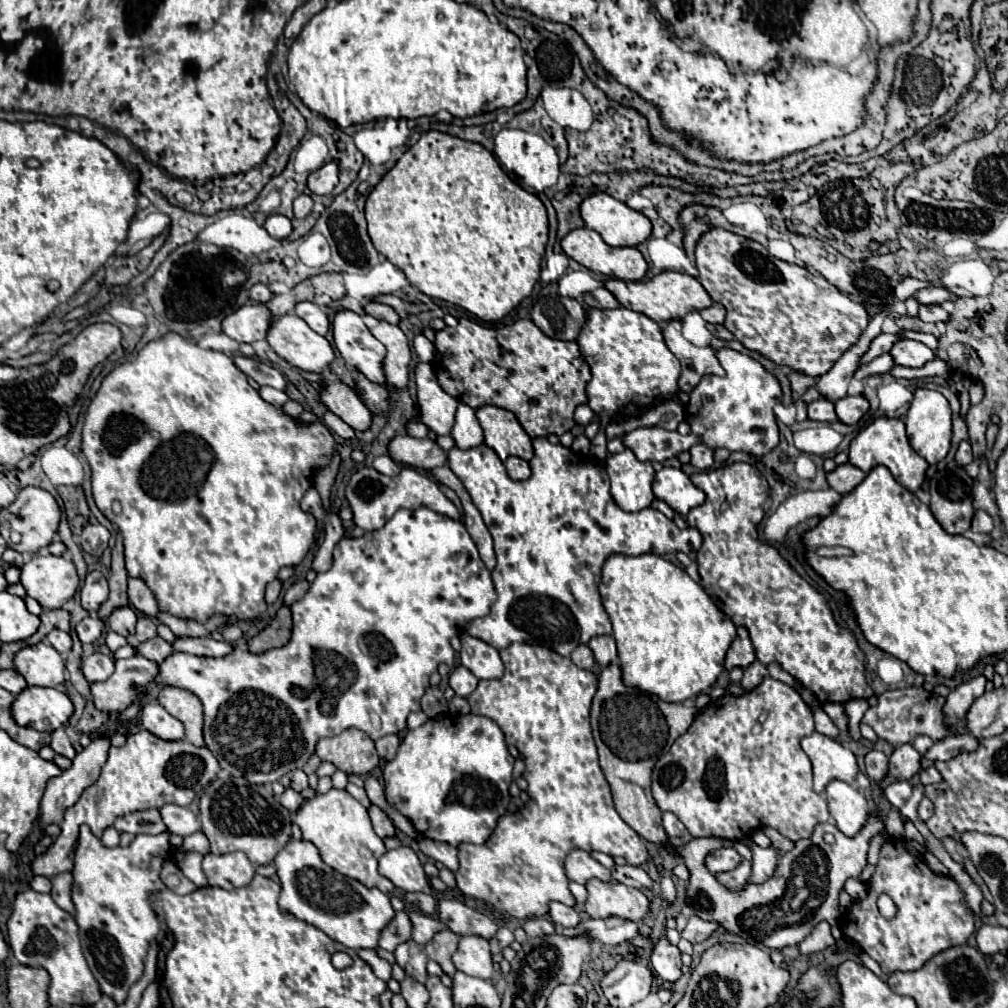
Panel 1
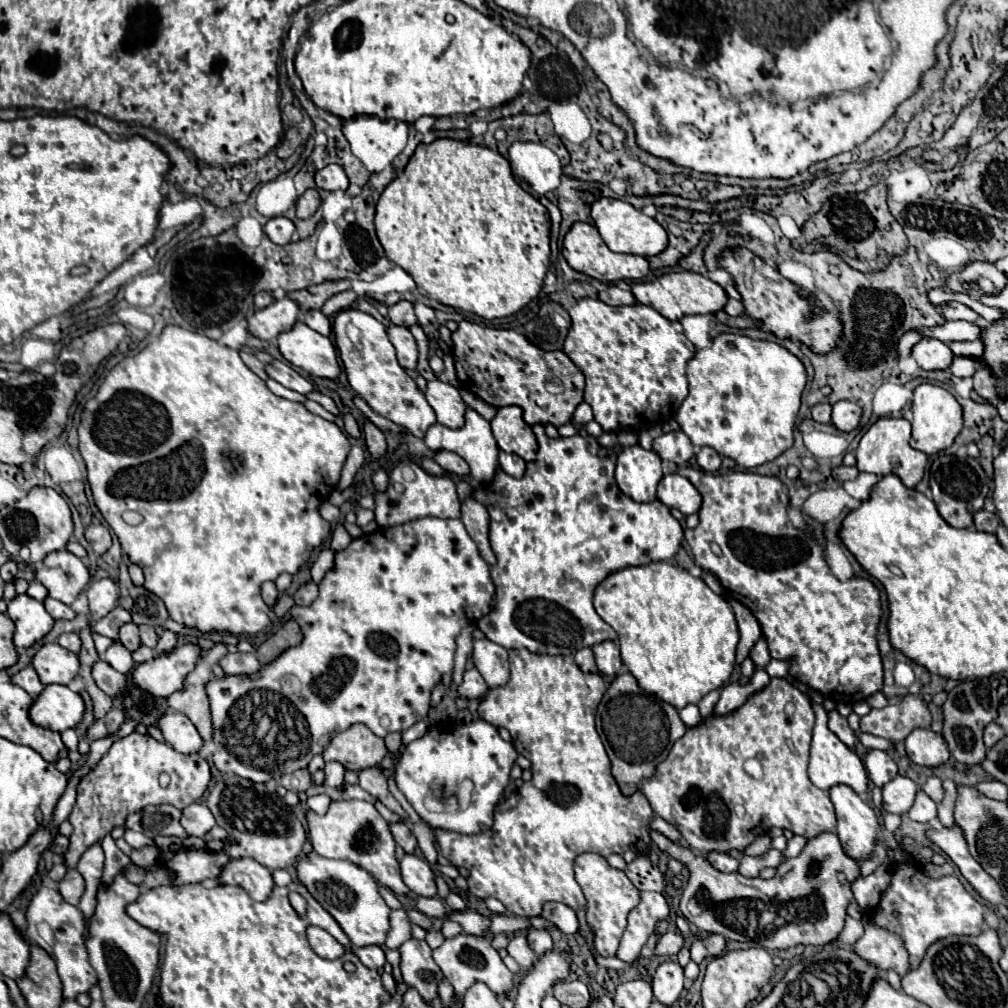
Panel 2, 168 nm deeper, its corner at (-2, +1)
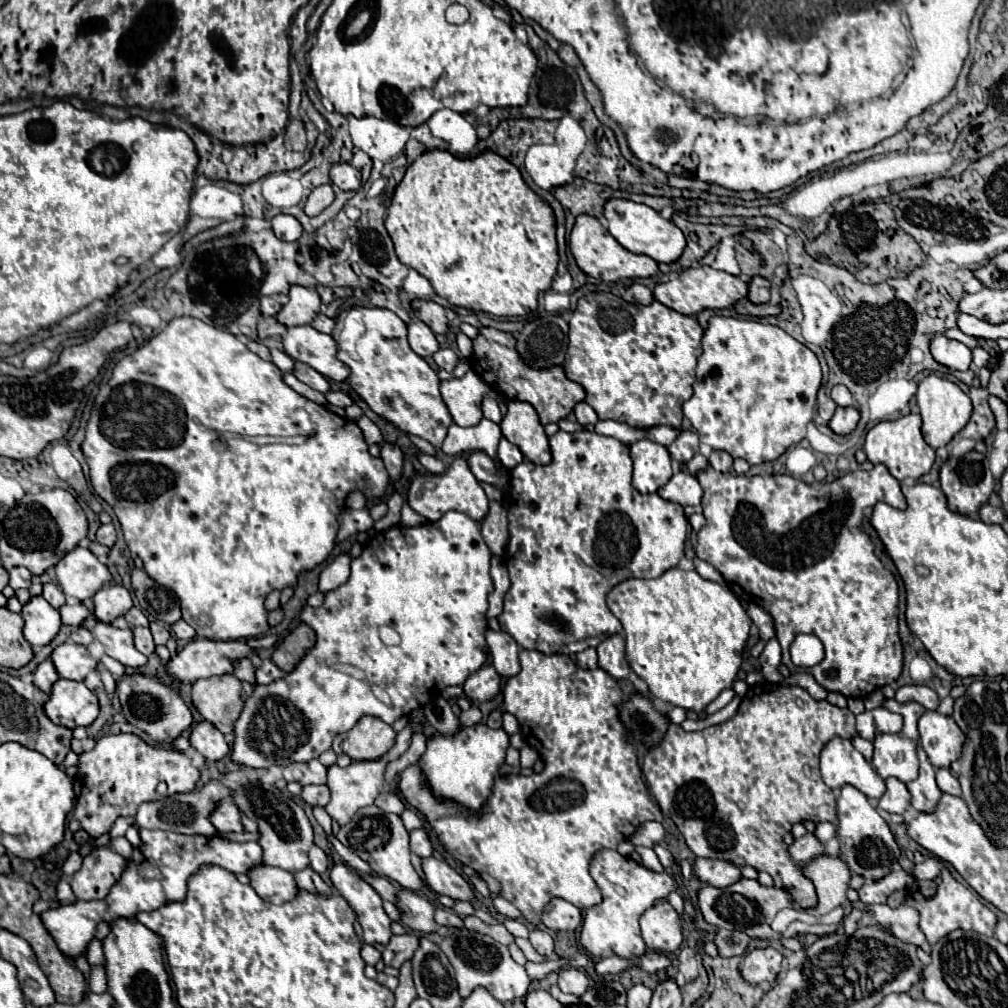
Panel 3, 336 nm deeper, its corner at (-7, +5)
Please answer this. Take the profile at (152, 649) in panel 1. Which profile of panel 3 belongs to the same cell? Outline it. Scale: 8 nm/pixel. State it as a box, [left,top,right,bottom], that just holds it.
[171,620,197,642]

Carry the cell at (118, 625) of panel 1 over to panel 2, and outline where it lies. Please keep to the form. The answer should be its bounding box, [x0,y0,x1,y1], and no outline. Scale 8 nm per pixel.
[120,622,140,652]

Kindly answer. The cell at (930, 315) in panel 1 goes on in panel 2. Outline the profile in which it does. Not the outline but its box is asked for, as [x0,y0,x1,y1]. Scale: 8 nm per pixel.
[940,302,978,322]

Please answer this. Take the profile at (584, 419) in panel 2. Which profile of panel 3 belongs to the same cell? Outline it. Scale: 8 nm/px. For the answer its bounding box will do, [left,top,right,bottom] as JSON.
[575,402,597,426]

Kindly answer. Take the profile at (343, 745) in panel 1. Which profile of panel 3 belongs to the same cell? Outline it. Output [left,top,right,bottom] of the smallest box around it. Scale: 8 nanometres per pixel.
[333,716,397,760]

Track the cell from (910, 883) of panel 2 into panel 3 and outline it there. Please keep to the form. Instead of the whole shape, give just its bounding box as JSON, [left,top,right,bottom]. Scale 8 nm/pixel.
[905,870,997,944]

